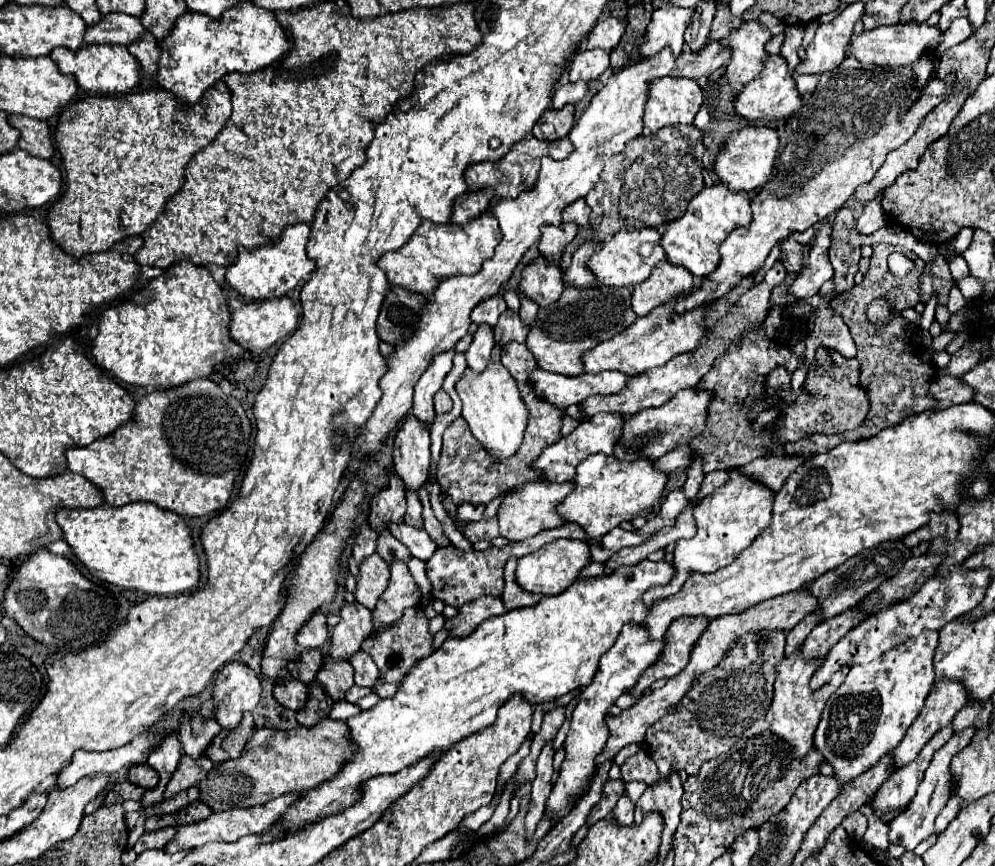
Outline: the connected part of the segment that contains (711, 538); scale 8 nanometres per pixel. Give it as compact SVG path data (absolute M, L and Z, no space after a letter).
M731 470L727 484L717 488L707 498L703 498L701 504L695 508L697 534L691 540L677 540L673 552L675 554L673 580L667 586L657 586L645 592L643 602L651 606L657 600L673 596L675 592L681 590L681 586L693 572L715 572L731 564L771 524L771 506L773 506L773 492L769 488L747 480L737 470Z

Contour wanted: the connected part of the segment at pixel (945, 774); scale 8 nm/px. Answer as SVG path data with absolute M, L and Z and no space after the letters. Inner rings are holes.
M971 732L953 734L953 736L949 738L949 742L947 742L943 748L939 748L939 752L935 752L935 756L933 756L929 768L925 770L925 778L923 778L923 782L919 784L919 790L917 790L917 794L915 794L915 800L911 802L911 808L907 808L907 812L902 812L889 824L890 844L903 846L905 850L915 850L919 843L935 832L935 826L933 826L933 824L935 824L935 818L937 818L937 814L945 808L945 804L947 804L947 800L949 800L949 796L951 796L951 792L949 792L949 788L951 788L951 784L949 784L949 780L951 780L949 762L951 762L951 758L953 758L957 752L961 752L961 750L971 742L971 738L973 738Z

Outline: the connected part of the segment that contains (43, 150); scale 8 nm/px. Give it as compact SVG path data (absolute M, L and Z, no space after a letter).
M9 116L9 124L21 132L19 148L37 156L37 158L51 158L55 152L51 128L43 120L31 120L27 116Z

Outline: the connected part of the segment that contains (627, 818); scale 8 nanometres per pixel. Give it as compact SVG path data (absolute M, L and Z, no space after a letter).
M623 794L613 810L613 816L615 816L615 822L621 824L621 826L631 826L633 824L633 812L635 812L635 806L631 804L631 800Z

